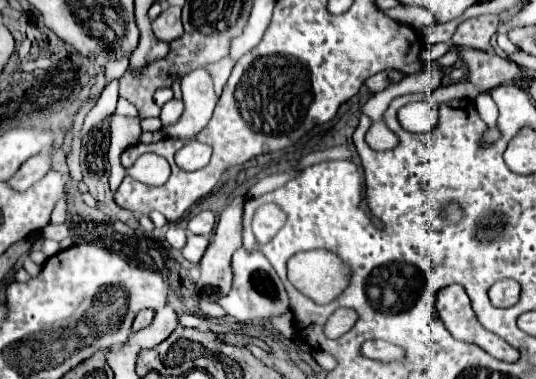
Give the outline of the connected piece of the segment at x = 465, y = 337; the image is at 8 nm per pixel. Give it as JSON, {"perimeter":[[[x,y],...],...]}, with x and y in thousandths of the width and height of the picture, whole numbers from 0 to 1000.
{"perimeter":[[[840,749],[840,755],[825,760],[817,770],[813,813],[817,813],[821,844],[828,850],[832,871],[851,897],[888,908],[929,950],[944,950],[944,955],[966,950],[963,918],[948,913],[933,887],[925,887],[896,860],[896,850],[884,834],[884,818],[877,807],[877,786],[869,781],[869,765],[858,749]]]}

